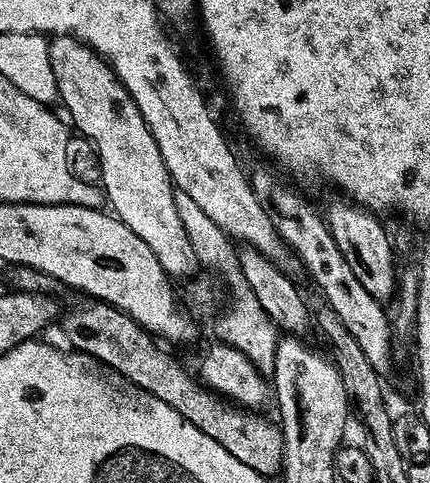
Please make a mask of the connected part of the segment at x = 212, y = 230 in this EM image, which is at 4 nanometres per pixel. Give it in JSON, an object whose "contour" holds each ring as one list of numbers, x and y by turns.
{"contour":[[175,189,174,203,176,212,180,212,180,222,184,224,184,232,188,232,188,240,192,242,192,248,198,257,201,265,207,270,215,270,218,274,226,277,226,282,230,285,230,290,234,293,234,299,230,302,230,307,221,311,218,323,215,324,214,330,218,333,217,341,219,343,236,348,250,361,255,369,261,371,263,375,270,376,274,373,274,357,280,331,270,319,260,302,256,300,256,293,248,286,244,278,244,272,238,263,238,250,229,234,225,234,219,226,212,224,211,218,203,212,188,196,188,192]]}

